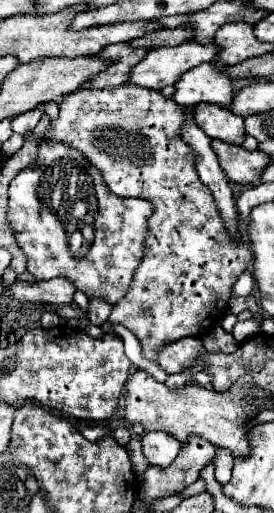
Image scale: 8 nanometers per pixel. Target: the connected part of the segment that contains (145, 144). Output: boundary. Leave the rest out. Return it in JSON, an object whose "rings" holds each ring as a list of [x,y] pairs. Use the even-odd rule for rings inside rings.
{"rings":[[[121,85],[107,89],[77,89],[59,101],[59,117],[51,121],[41,141],[65,143],[81,151],[87,161],[99,169],[105,185],[119,197],[141,197],[155,205],[155,213],[149,217],[147,257],[139,265],[127,295],[113,307],[109,323],[127,327],[141,343],[143,357],[157,361],[159,347],[183,337],[197,337],[209,333],[225,317],[231,287],[237,277],[253,261],[251,247],[241,241],[235,245],[221,223],[215,199],[209,189],[197,177],[193,165],[193,149],[181,141],[181,125],[185,111],[171,97],[163,97],[159,91],[149,91],[139,85]]]}

